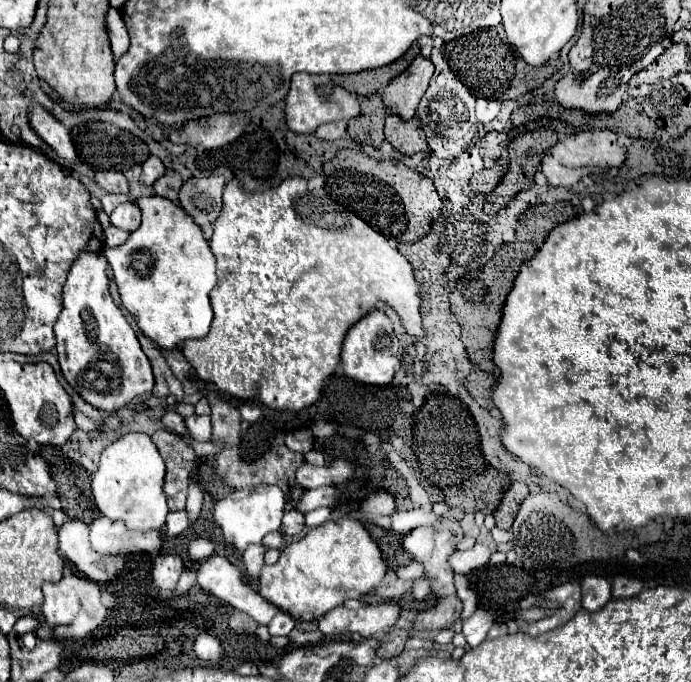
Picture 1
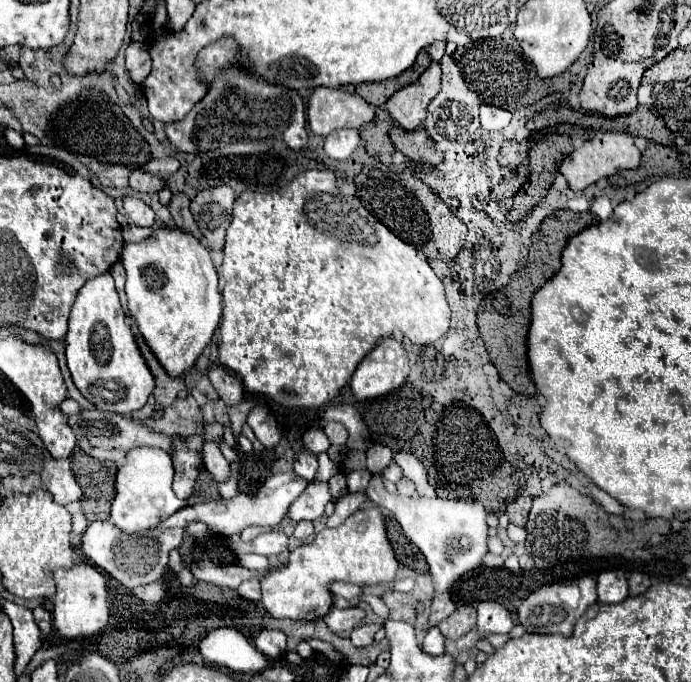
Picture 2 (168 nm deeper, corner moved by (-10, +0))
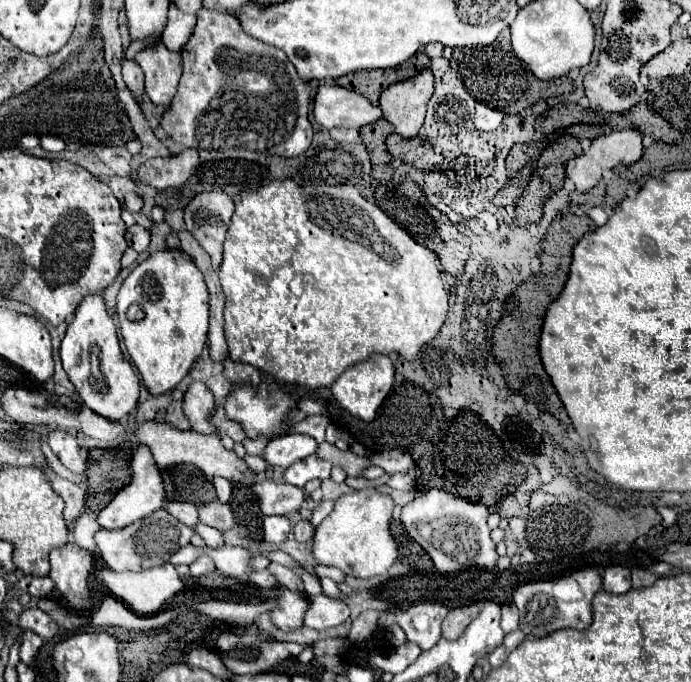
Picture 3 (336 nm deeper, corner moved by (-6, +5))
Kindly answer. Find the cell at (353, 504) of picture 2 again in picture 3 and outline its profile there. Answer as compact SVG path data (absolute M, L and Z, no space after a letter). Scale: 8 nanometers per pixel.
M322 500L322 502L312 510L310 522L312 522L314 526L318 526L318 524L332 512L332 508L334 508L334 502L332 502L332 500Z

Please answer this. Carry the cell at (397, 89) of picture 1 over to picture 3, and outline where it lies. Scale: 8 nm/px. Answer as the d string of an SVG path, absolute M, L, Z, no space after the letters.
M424 70L414 78L388 86L380 96L380 108L396 134L402 138L414 138L424 124L426 104L432 94L434 76L430 70Z

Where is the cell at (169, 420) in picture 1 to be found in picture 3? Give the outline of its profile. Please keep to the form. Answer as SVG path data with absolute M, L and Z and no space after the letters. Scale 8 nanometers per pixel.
M214 478L214 488L216 488L216 496L218 496L218 502L226 504L230 500L230 494L232 494L232 486L228 480L224 478Z

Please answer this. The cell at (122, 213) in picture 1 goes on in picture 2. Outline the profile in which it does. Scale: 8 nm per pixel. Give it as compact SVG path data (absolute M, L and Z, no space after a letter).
M124 197L124 209L126 209L126 217L140 227L152 227L156 221L154 211L138 197Z

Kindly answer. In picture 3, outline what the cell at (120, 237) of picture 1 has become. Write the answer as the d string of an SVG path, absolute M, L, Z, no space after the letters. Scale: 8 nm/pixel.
M134 224L134 226L130 226L130 228L126 230L126 242L128 242L128 246L134 248L136 252L144 252L144 250L148 248L148 244L150 244L150 232L148 232L146 228Z

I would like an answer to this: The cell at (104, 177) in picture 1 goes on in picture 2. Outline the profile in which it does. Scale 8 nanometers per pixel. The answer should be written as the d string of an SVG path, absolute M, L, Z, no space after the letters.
M140 171L130 173L128 183L130 183L130 189L132 189L132 191L136 191L136 193L150 193L150 191L158 191L158 189L162 189L162 185L164 185L158 177L148 175L148 173L140 173Z

